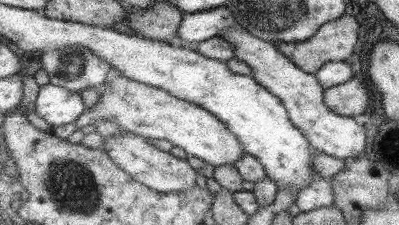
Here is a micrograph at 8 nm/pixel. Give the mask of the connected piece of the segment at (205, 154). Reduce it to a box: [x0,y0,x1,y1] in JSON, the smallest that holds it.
[76,74,247,168]

